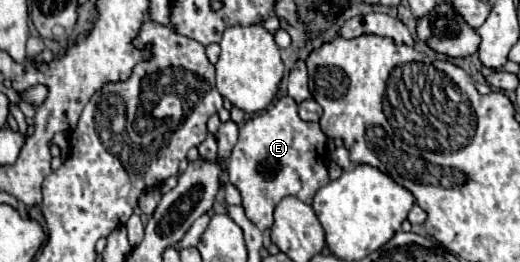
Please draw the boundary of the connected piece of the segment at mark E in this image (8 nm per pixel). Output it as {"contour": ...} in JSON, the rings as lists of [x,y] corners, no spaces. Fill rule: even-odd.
{"contour":[[[291,96],[277,100],[271,108],[245,122],[231,152],[227,172],[231,184],[243,196],[247,218],[259,230],[265,230],[273,224],[273,210],[281,198],[295,196],[301,202],[311,204],[315,192],[329,184],[325,144],[327,136],[321,132],[319,122],[301,120],[297,114],[297,102]]]}

